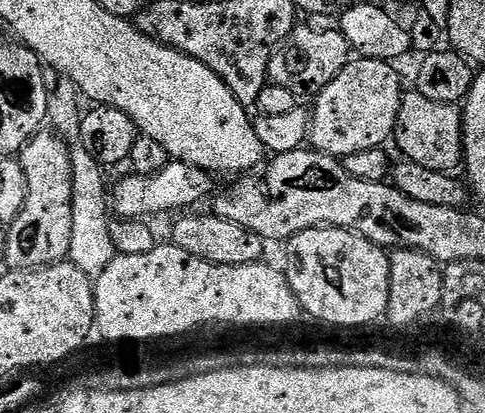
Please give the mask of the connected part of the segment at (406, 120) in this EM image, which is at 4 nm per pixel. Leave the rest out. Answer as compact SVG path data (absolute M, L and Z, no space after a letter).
M409 90L409 95L407 92L400 101L394 143L400 146L400 151L404 154L401 156L409 163L422 165L428 171L455 172L455 167L461 166L464 157L464 120L461 108L451 103L430 101L426 97L422 97L416 90Z

